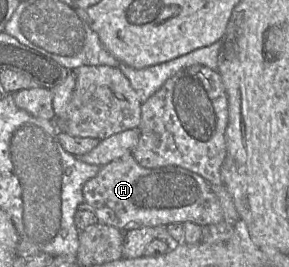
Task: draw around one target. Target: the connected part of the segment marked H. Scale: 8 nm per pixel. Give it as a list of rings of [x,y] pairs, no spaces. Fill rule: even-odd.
[[[132,153],[101,166],[98,174],[84,184],[83,197],[84,202],[95,212],[99,223],[121,231],[178,222],[205,226],[225,220],[217,196],[202,176],[173,165],[145,168],[135,160]]]

